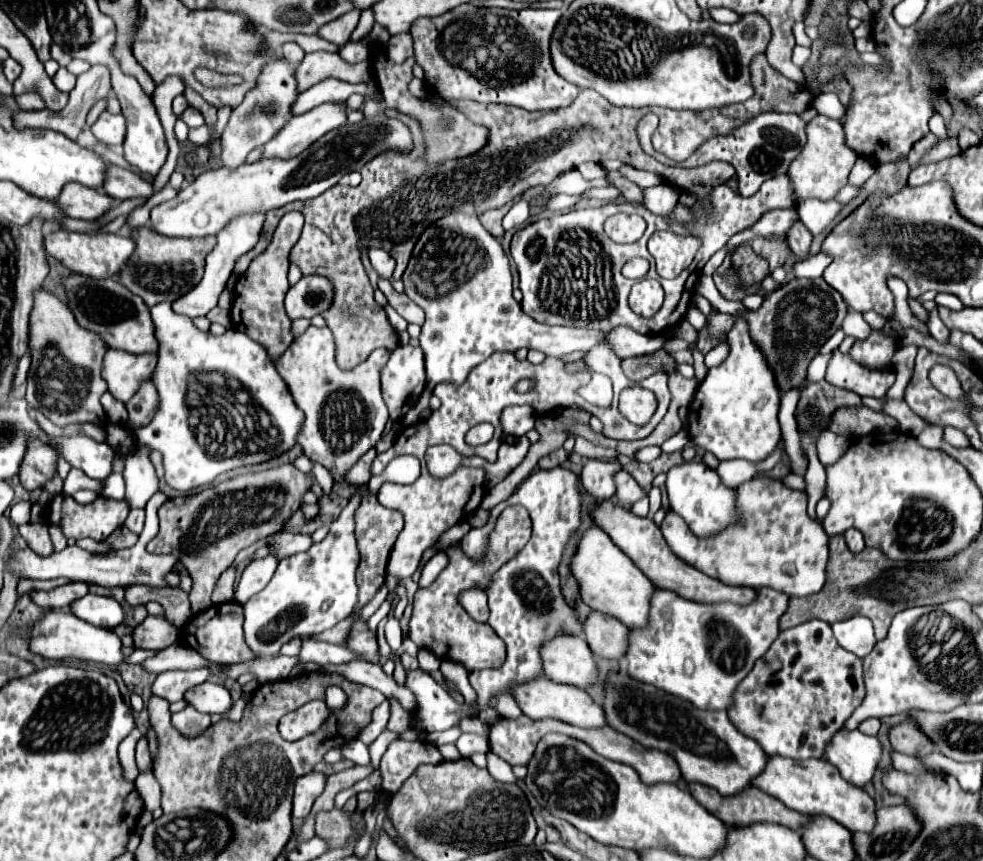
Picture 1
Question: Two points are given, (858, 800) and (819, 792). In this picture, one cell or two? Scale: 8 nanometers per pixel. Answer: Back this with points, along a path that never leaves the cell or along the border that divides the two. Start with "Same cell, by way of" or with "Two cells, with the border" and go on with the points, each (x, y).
Same cell, by way of (832, 796)

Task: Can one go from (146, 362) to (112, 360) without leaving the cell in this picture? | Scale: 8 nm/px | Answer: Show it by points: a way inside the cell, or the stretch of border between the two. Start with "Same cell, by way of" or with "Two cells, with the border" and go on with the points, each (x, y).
Same cell, by way of (124, 372)

